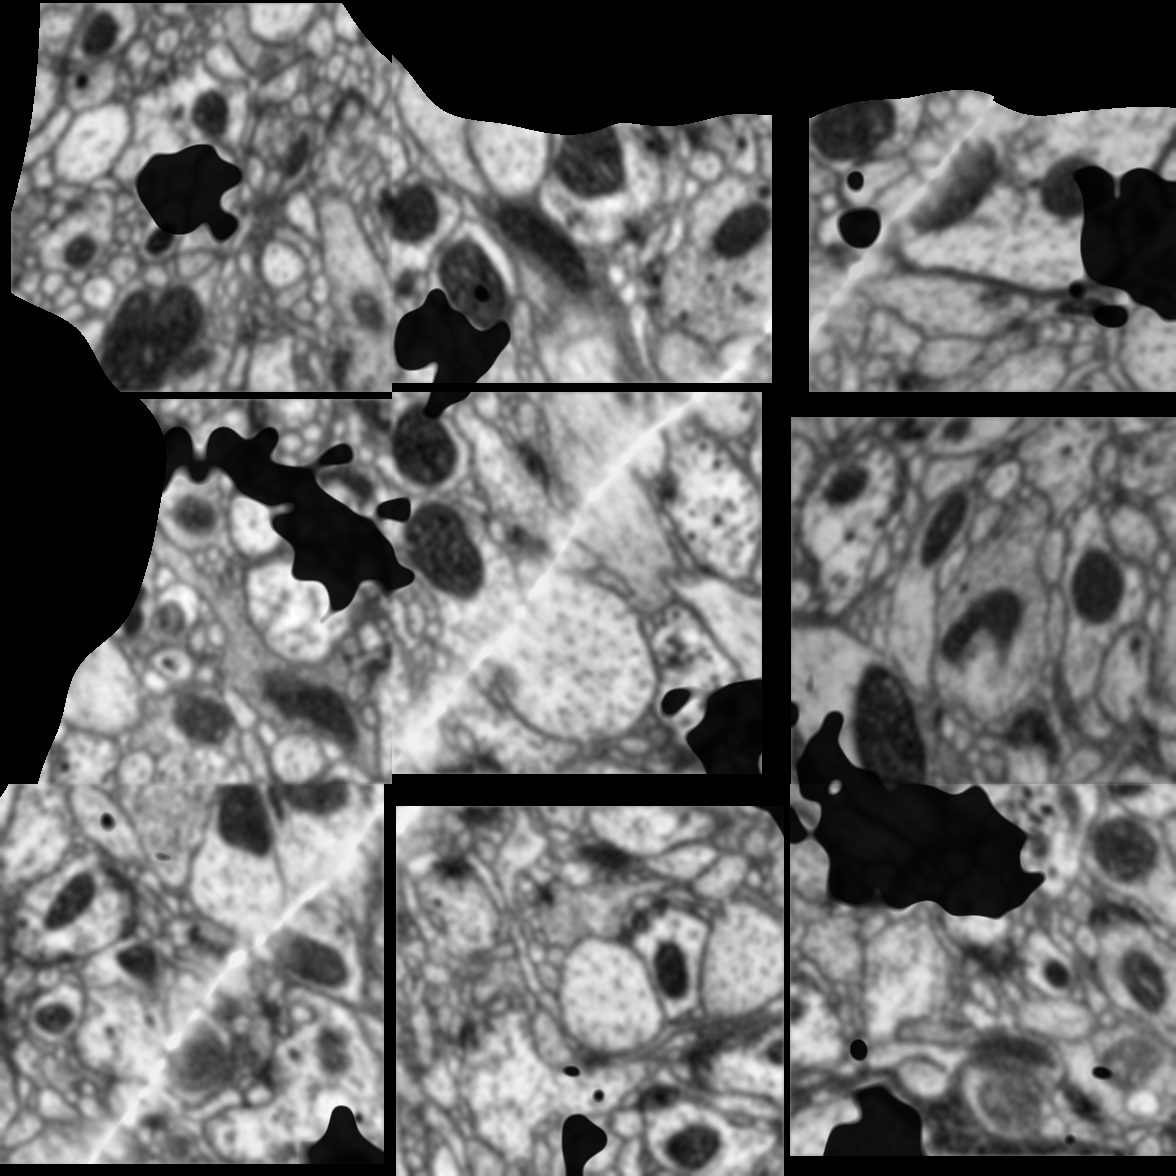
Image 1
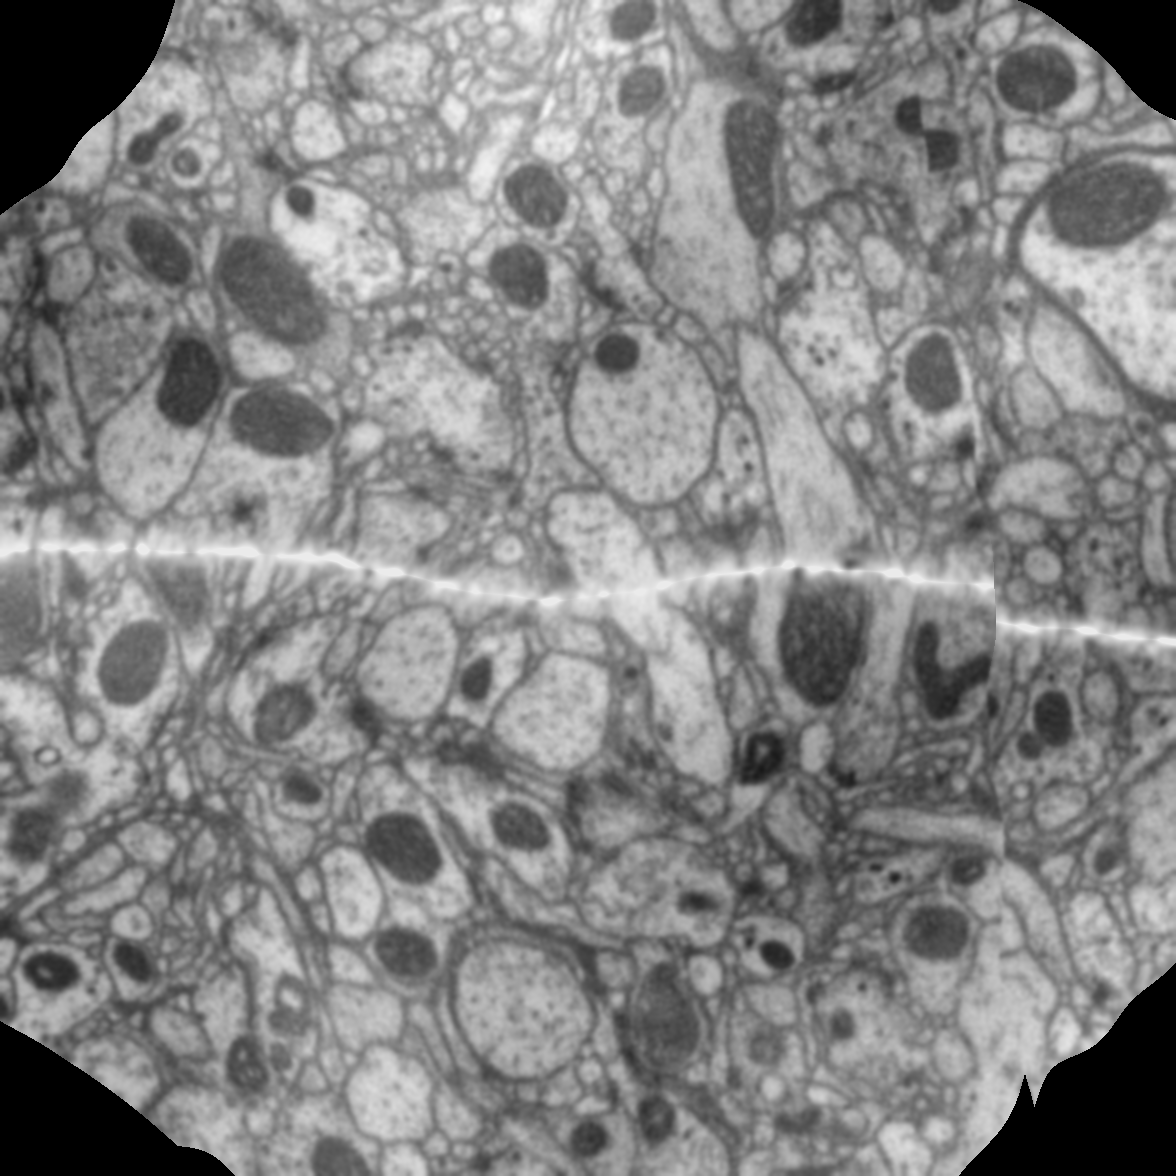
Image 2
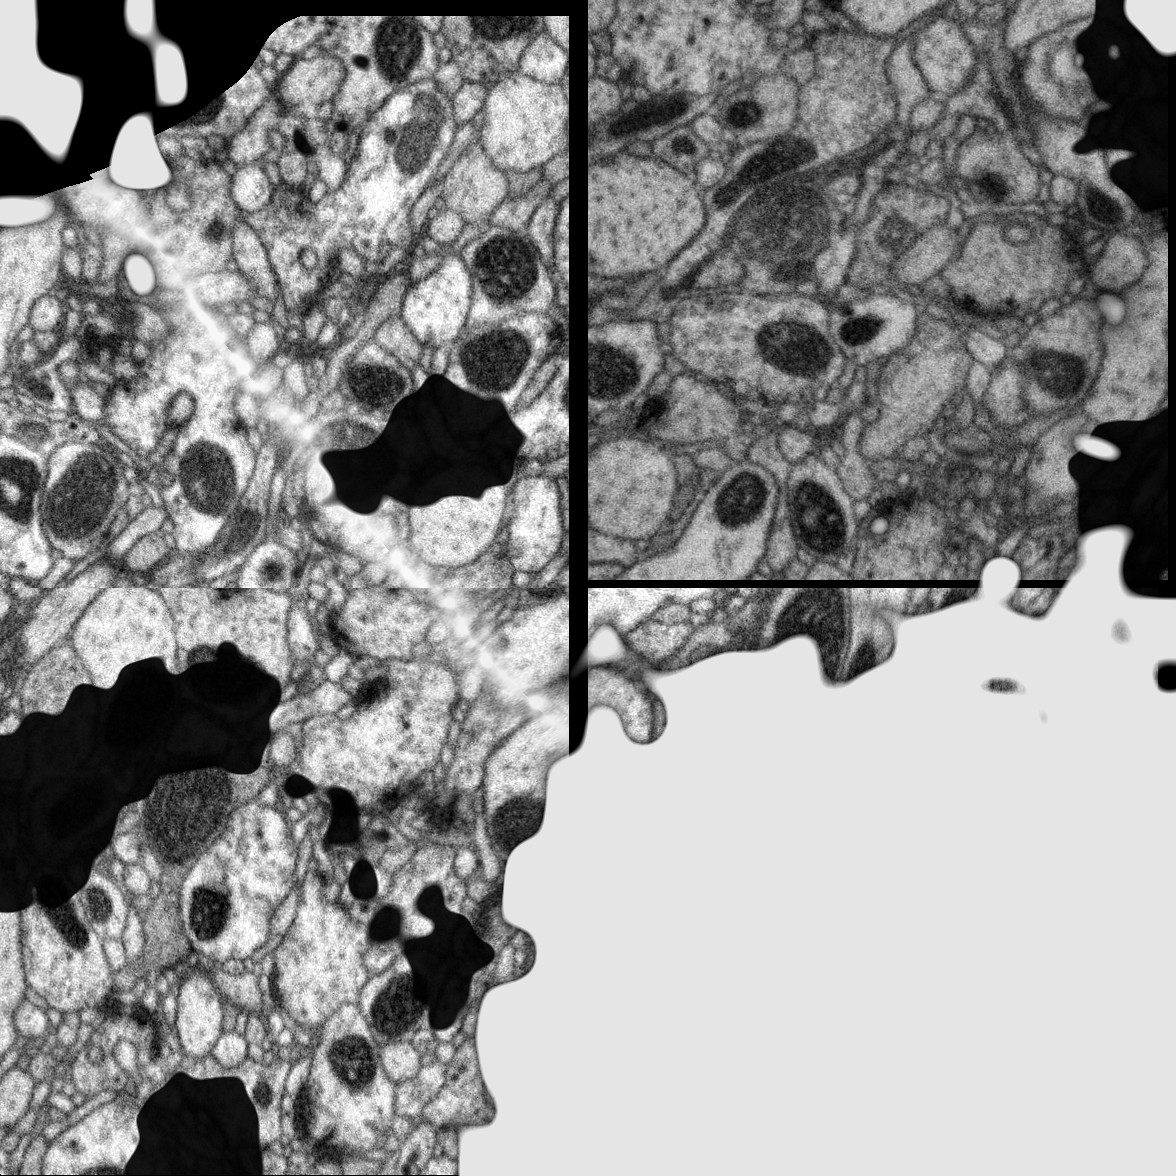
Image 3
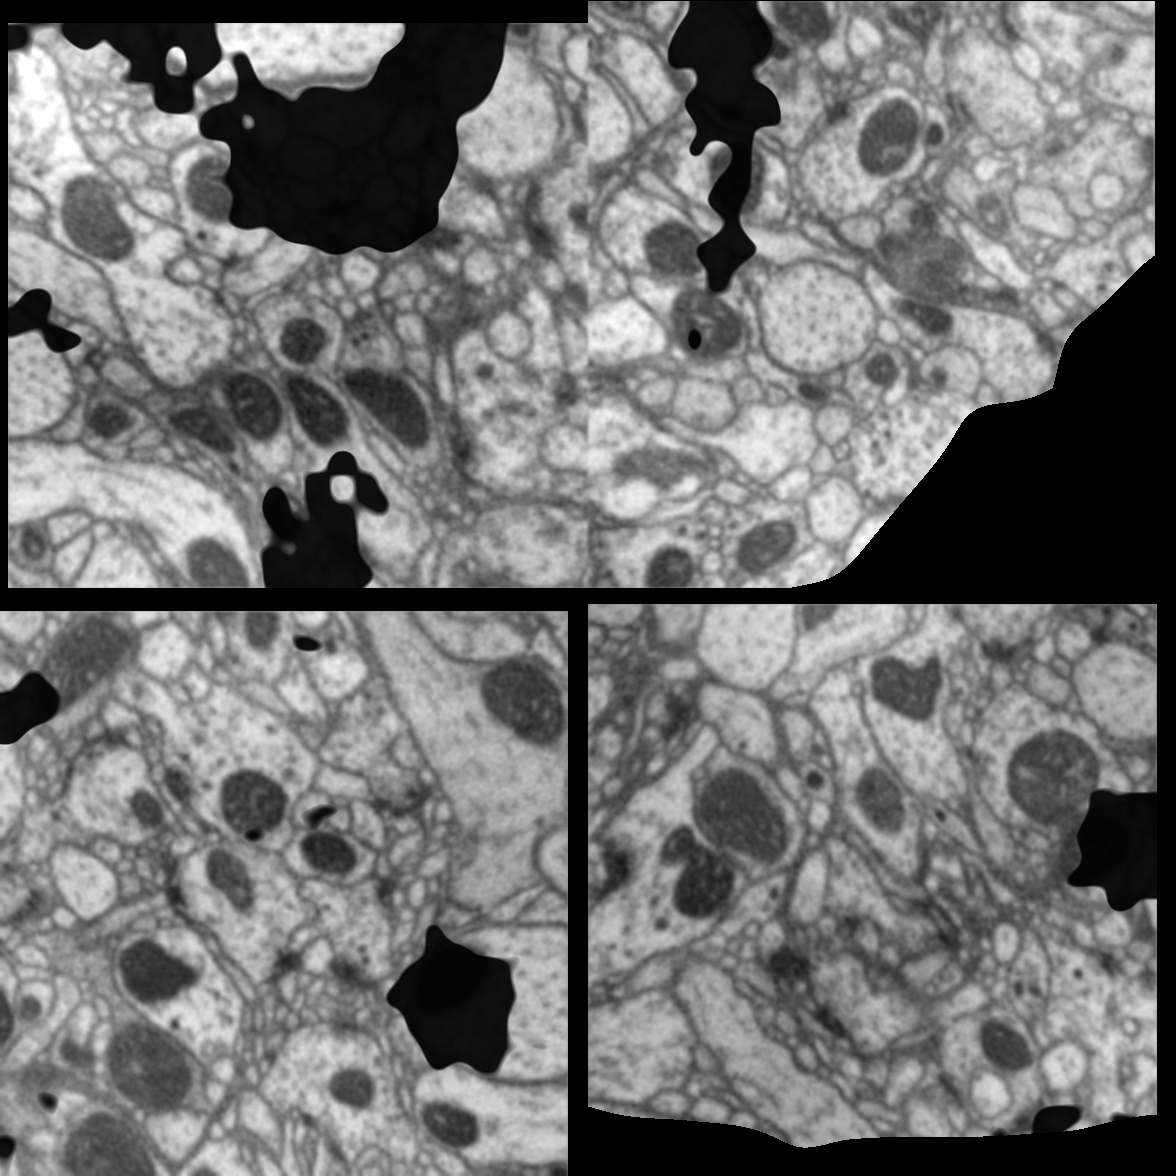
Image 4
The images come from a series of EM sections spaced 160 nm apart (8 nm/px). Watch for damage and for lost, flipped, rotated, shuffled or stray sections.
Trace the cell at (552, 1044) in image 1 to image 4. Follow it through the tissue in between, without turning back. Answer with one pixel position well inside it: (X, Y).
(1042, 681)

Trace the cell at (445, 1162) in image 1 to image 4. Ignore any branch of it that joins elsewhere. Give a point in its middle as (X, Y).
(1005, 937)

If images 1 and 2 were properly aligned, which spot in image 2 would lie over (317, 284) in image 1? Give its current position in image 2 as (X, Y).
(487, 6)

